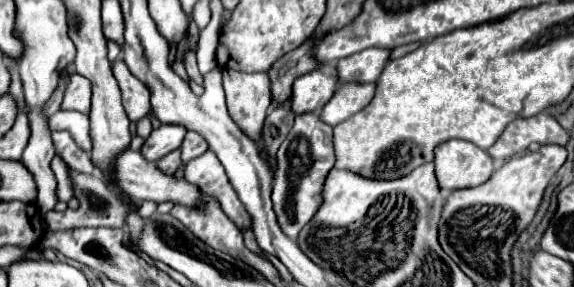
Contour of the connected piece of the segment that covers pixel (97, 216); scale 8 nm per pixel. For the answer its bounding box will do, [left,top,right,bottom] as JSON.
[46,171,126,231]

